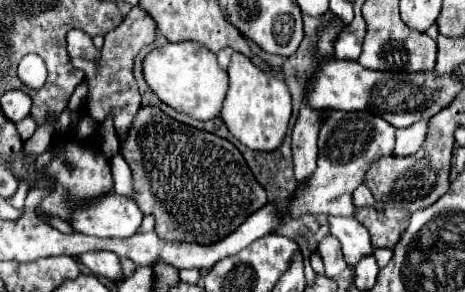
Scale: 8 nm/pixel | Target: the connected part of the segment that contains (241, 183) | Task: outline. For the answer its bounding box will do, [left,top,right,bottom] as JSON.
[121,106,267,244]

